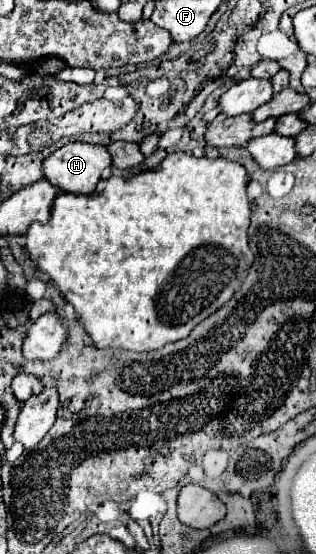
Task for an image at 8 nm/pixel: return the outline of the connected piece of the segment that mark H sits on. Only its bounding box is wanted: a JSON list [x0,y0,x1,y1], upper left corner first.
[44,142,112,194]

